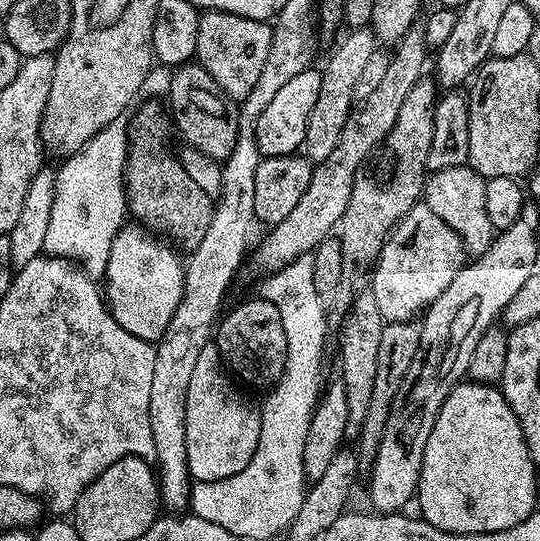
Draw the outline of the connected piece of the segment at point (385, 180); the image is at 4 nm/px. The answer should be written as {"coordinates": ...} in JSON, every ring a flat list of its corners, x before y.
{"coordinates":[[430,77,420,78,405,96,401,112,393,128,379,145,379,149,363,163,363,169,353,180,353,193,345,216,337,230,337,237,343,243,344,267,366,271,374,267,375,261,387,237,395,225,422,199,425,175,428,173,427,156,433,144,433,120,437,101,437,86]]}

